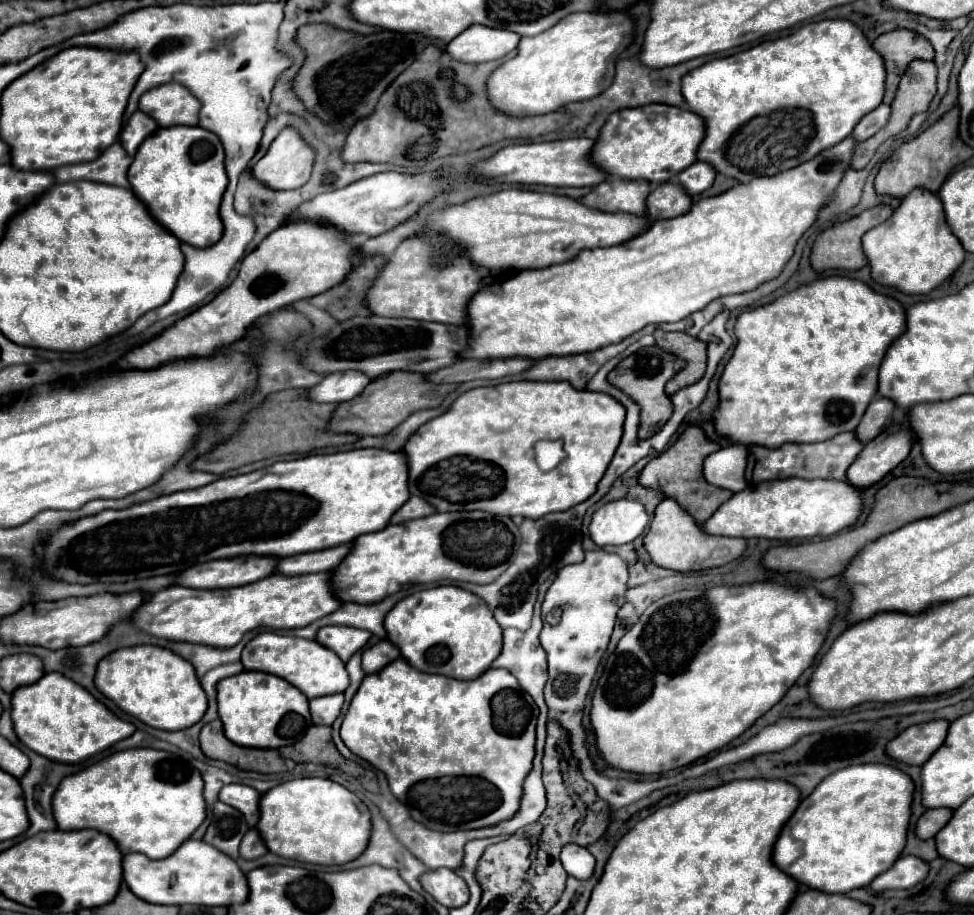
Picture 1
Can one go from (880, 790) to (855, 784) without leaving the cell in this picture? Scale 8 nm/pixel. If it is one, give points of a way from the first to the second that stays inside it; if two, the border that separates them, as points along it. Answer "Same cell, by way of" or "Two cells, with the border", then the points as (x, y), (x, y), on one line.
Same cell, by way of (867, 787)

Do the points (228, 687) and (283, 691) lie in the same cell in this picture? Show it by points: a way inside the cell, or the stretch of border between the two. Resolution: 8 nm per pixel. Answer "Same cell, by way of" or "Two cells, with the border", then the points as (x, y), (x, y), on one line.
Same cell, by way of (233, 688), (237, 702)

